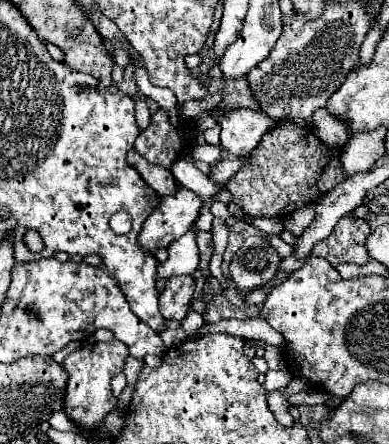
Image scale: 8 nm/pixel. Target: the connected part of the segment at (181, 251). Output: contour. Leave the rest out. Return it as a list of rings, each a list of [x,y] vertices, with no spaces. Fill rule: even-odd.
[[[188,231],[180,239],[176,239],[168,247],[168,259],[158,265],[156,271],[156,291],[162,293],[164,285],[172,275],[192,275],[192,271],[198,267],[198,245],[196,235]]]

